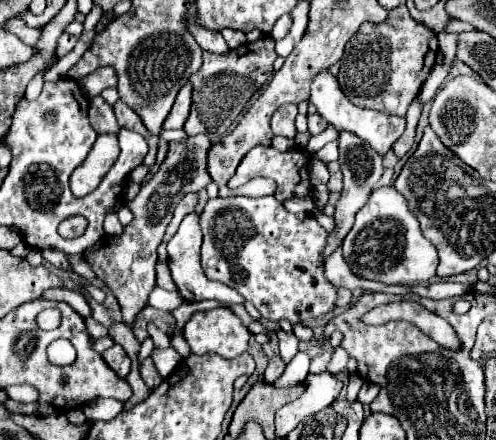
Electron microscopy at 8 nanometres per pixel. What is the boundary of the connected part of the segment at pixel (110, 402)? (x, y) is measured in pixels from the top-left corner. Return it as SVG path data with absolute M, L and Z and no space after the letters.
M97 398L83 406L83 414L97 422L97 420L111 420L111 416L117 416L123 410L123 404L113 398Z

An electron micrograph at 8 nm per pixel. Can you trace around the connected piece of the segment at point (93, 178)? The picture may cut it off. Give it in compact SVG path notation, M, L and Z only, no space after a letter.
M101 134L91 148L87 160L71 174L71 192L75 196L85 196L93 192L105 174L111 170L119 156L119 144L115 134Z

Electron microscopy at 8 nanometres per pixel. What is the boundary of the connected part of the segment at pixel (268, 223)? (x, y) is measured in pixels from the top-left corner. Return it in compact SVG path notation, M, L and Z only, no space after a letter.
M217 196L213 200L207 200L199 216L199 224L203 230L201 264L205 268L205 274L211 280L235 288L245 300L253 302L253 306L261 312L265 320L279 322L281 318L287 318L291 324L301 322L314 329L319 326L325 327L327 320L345 310L335 306L337 288L325 278L321 254L327 246L327 232L311 214L291 214L285 210L283 204L275 200L275 196Z

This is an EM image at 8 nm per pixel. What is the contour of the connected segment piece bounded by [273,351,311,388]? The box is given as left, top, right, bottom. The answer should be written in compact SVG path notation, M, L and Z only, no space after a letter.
M299 351L273 385L277 388L287 388L302 383L309 373L310 361L306 352Z

